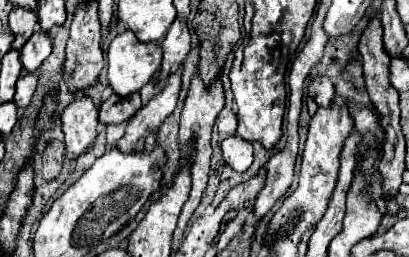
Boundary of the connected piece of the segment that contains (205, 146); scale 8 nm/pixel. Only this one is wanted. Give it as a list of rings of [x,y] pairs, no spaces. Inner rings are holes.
[[[199,72],[193,74],[191,78],[191,86],[189,86],[189,92],[187,92],[187,98],[185,98],[185,106],[183,106],[183,112],[181,112],[181,128],[179,128],[179,140],[181,140],[181,152],[187,154],[187,138],[189,136],[195,136],[197,138],[197,156],[193,160],[193,168],[191,168],[191,192],[189,192],[189,200],[185,202],[183,210],[181,210],[181,216],[179,216],[179,222],[177,222],[177,228],[175,228],[175,238],[181,238],[185,228],[187,228],[187,222],[191,218],[191,214],[195,212],[205,188],[207,188],[207,176],[209,176],[209,160],[211,160],[211,128],[215,124],[215,118],[217,114],[223,110],[223,104],[225,104],[225,94],[223,94],[223,84],[221,84],[221,78],[217,78],[215,82],[211,82],[211,86],[203,86],[203,82],[199,82]]]

